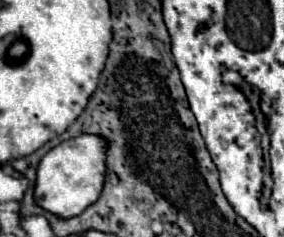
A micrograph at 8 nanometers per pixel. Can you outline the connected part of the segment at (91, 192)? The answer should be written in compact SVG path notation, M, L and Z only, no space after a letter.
M81 134L49 150L37 168L35 202L47 212L57 214L61 218L71 218L81 214L81 210L97 202L97 198L103 192L105 172L107 172L105 164L107 150L109 142L97 134Z

